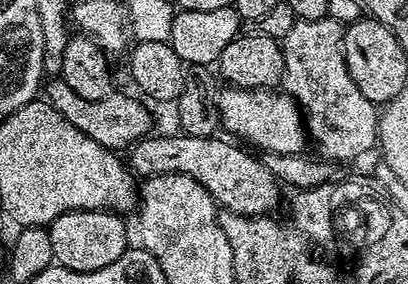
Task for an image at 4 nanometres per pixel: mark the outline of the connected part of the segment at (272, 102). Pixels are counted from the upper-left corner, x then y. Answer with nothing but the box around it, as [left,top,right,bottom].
[218,88,308,154]

